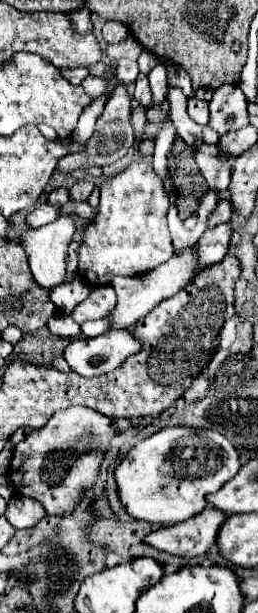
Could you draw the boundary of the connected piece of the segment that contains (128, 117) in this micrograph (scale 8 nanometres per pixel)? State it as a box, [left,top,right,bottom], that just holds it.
[58,85,134,173]

